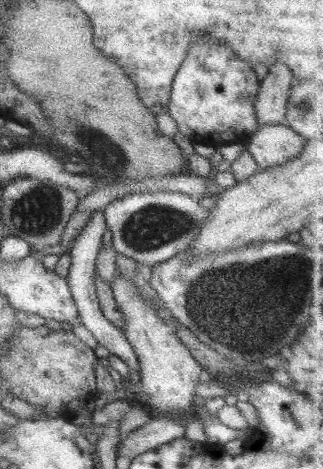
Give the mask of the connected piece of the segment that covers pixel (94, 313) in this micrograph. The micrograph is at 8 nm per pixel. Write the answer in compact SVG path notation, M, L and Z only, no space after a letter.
M103 210L93 213L89 222L87 222L87 226L83 228L83 232L79 233L70 245L69 253L72 259L66 280L69 283L72 298L77 305L81 322L85 325L85 328L93 334L99 345L105 346L111 354L122 358L131 369L139 370L140 375L139 361L131 343L127 340L125 332L119 330L108 318L105 318L95 292L97 288L93 284L93 276L96 275L96 258L102 247L101 239L105 234L105 227L107 227L107 224Z

